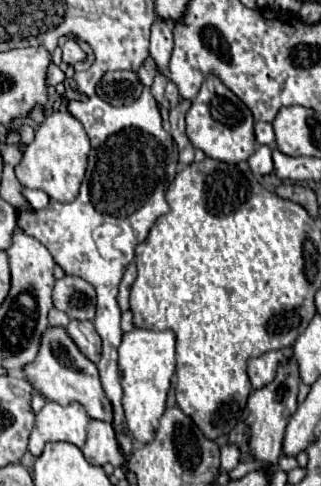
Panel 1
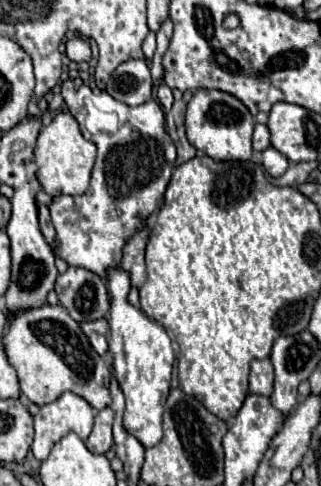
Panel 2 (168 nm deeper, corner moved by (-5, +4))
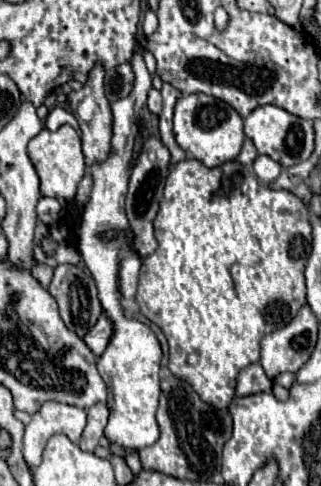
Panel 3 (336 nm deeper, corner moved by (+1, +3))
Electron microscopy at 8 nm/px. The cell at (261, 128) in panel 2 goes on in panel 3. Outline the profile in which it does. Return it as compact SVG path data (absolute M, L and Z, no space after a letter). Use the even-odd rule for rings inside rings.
M244 140L244 146L242 146L242 150L240 150L240 154L238 154L238 162L240 164L246 164L246 166L250 166L252 162L254 162L254 158L256 158L258 154L256 154L256 148L254 148L254 144L250 142L250 140Z

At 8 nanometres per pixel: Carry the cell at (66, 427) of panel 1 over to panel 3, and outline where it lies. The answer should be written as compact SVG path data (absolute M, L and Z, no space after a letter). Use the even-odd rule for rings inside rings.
M46 402L42 408L32 416L30 424L24 430L22 438L22 452L24 460L30 468L40 464L40 454L54 434L66 434L72 442L78 442L82 430L86 426L86 412L76 406L60 404L60 402Z

